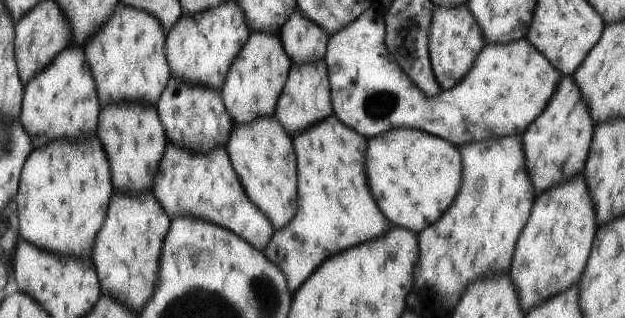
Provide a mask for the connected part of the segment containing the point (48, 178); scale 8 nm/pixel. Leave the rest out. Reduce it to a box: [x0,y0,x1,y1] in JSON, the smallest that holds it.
[17,136,113,256]

